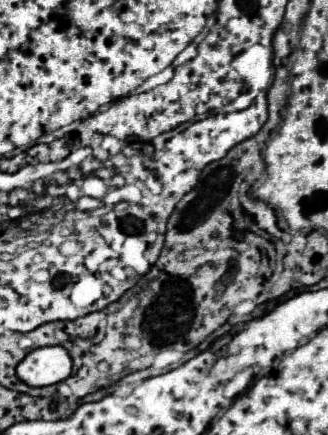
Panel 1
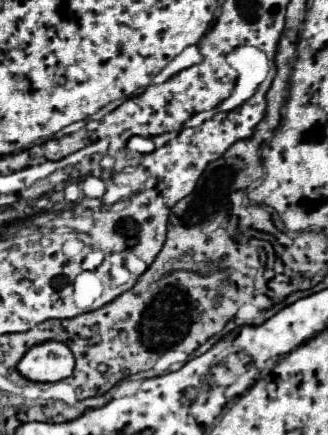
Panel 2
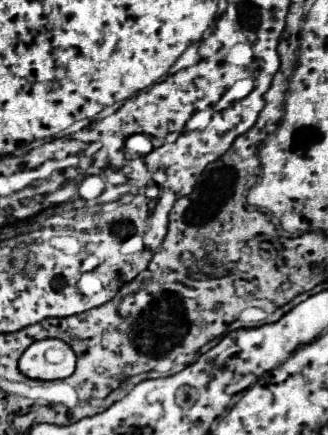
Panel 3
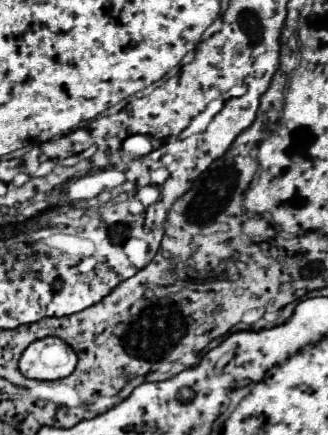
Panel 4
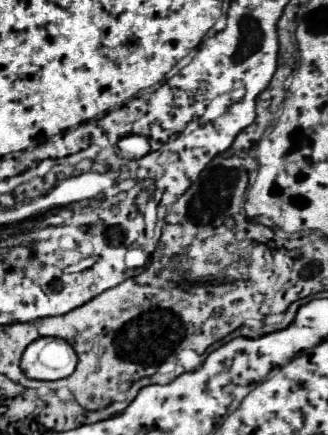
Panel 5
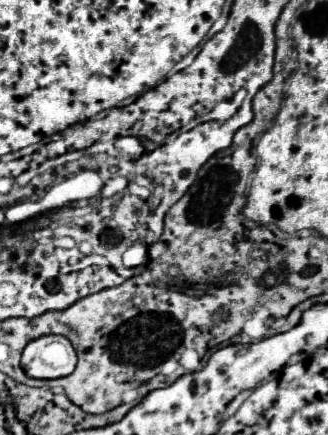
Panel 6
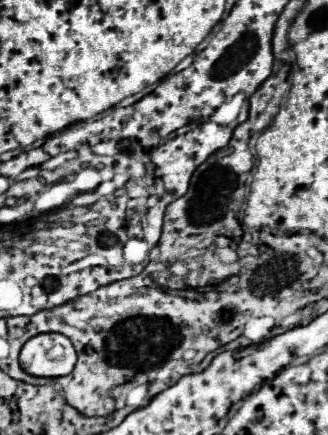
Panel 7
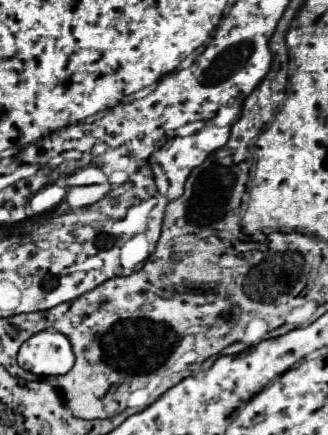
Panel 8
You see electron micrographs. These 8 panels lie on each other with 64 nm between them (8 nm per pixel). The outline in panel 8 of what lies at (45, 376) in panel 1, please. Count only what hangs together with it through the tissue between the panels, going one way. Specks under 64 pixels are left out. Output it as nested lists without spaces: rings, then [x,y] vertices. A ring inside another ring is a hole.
[[[56,330],[38,332],[18,352],[18,364],[36,376],[66,374],[74,366],[74,360],[70,340]]]

